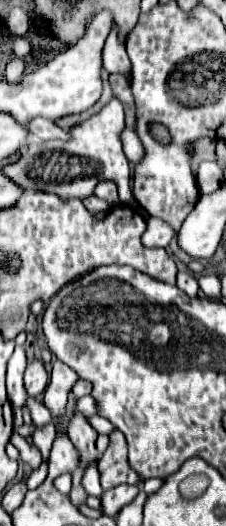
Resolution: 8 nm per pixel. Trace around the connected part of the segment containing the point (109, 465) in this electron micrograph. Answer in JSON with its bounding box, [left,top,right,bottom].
[98,430,138,490]

